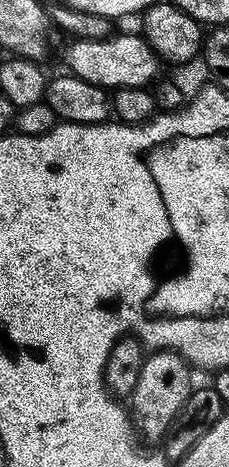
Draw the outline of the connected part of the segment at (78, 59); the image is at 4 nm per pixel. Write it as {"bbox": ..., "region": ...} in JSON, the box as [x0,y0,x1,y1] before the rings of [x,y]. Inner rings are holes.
{"bbox":[64,34,162,90],"region":[[[113,34],[104,40],[73,39],[71,43],[72,45],[64,52],[64,60],[68,63],[67,71],[91,84],[97,84],[109,90],[126,86],[148,88],[161,75],[159,72],[162,61],[156,55],[155,50],[148,45],[148,41],[144,39],[143,35],[119,36],[119,34]]]}

